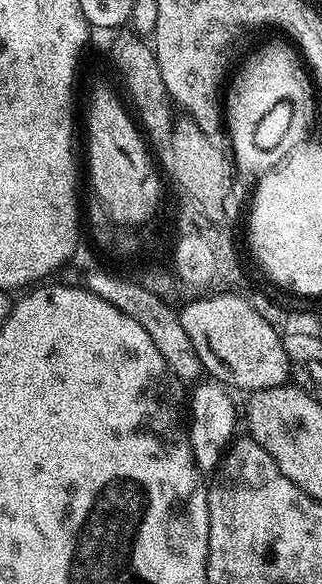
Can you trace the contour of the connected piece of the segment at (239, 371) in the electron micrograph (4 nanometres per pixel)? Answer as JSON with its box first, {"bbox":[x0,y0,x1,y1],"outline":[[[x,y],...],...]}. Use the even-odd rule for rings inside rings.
{"bbox":[180,293,291,392],"outline":[[[240,293],[212,294],[186,301],[180,307],[183,329],[195,346],[204,373],[234,391],[252,392],[286,385],[291,367],[282,335],[260,315],[253,302],[241,297]]]}

